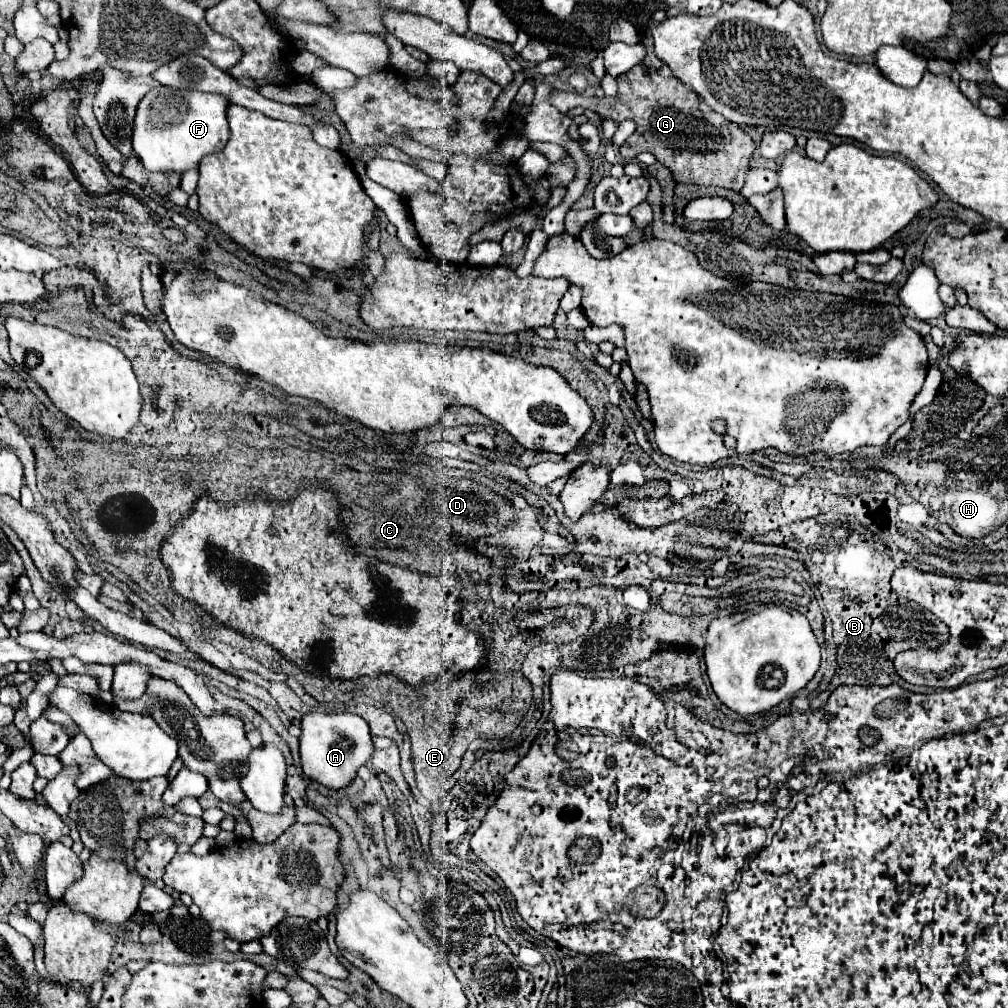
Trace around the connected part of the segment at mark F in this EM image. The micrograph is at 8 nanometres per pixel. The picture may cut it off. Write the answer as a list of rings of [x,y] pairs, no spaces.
[[[158,86],[150,90],[138,104],[132,146],[134,154],[148,170],[186,172],[212,152],[220,152],[228,142],[228,98],[220,94],[204,94],[198,90],[176,90]]]

